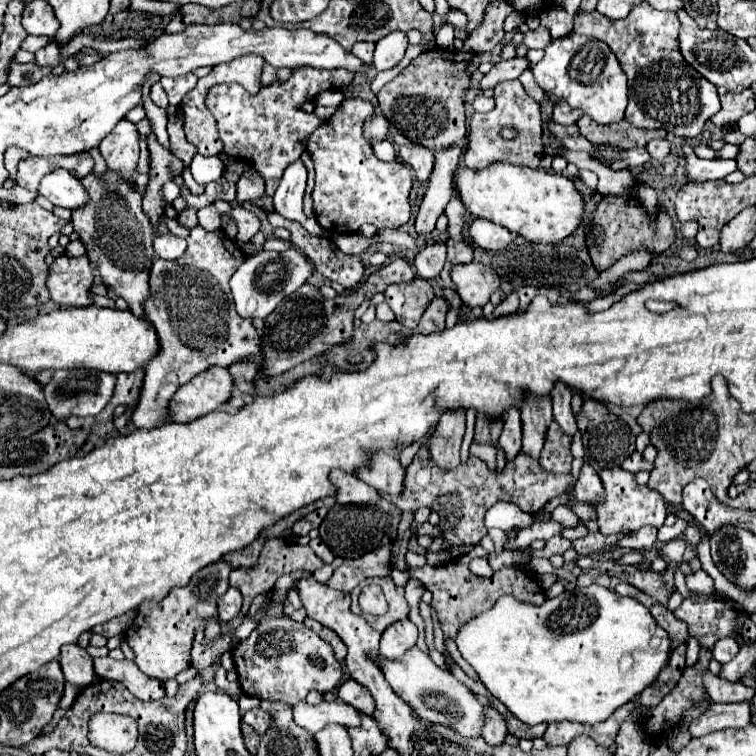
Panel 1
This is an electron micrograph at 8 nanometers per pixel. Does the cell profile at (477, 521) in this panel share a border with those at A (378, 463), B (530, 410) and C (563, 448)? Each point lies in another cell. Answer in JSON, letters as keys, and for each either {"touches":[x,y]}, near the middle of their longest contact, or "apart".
{"A":{"touches":[402,487]},"B":{"touches":[529,455]},"C":{"touches":[550,471]}}

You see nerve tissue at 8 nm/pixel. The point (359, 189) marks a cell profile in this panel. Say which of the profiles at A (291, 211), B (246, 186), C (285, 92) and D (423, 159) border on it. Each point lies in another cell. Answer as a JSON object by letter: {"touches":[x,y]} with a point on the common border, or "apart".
{"A":{"touches":[319,223]},"B":"apart","C":{"touches":[309,135]},"D":{"touches":[409,167]}}

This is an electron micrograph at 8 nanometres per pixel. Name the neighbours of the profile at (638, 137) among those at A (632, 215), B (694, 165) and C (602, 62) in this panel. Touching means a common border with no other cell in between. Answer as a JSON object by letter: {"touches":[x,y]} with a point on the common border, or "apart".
{"A":"apart","B":"apart","C":{"touches":[602,123]}}

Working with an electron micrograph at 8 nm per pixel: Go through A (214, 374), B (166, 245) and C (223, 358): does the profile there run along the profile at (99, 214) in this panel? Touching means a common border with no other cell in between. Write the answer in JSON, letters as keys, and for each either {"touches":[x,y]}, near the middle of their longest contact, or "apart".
{"A":"apart","B":{"touches":[152,247]},"C":{"touches":[148,288]}}

